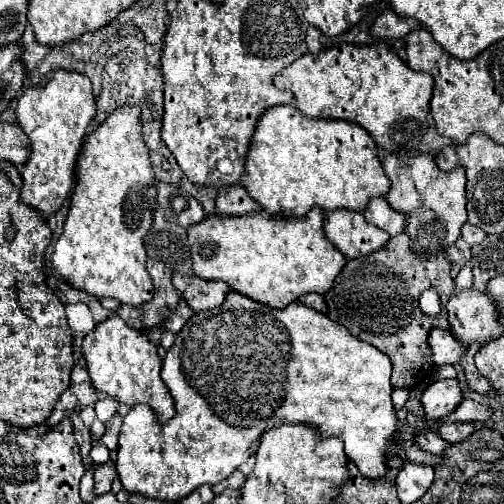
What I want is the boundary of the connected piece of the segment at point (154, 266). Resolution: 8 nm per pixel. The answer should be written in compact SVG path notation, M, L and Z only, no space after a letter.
M146 261L146 271L152 277L154 283L154 299L140 305L140 307L132 307L132 305L120 305L116 309L116 315L122 317L130 327L134 329L150 329L160 325L178 305L180 301L180 293L174 289L172 285L172 271L162 265L160 261Z

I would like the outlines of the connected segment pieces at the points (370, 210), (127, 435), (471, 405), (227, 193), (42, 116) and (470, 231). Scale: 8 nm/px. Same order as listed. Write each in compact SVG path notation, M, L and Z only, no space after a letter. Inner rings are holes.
M382 197L370 199L370 203L368 203L366 209L362 211L362 215L366 217L368 223L380 227L380 229L386 231L390 237L402 233L402 231L404 231L404 225L406 225L406 215L394 211L394 209L386 203L386 199L382 199Z
M236 291L228 293L226 301L220 307L214 309L206 309L206 311L198 311L190 317L190 323L186 323L178 333L176 333L176 341L174 345L168 349L168 355L164 357L162 363L162 371L160 377L164 381L164 385L168 387L172 399L174 399L174 409L176 415L168 421L168 423L160 423L156 413L149 405L140 404L132 407L128 411L128 415L124 417L122 429L120 429L120 437L118 437L118 455L116 455L116 471L118 477L124 485L126 491L138 491L144 497L152 497L152 499L162 499L162 501L170 501L176 503L180 499L186 497L186 493L192 493L196 487L208 483L214 485L218 481L224 481L228 475L232 475L248 457L252 457L260 445L262 435L274 427L276 421L282 423L306 423L318 429L318 433L322 435L322 439L328 437L338 437L344 443L344 453L346 457L360 469L360 473L364 477L370 479L378 479L386 473L386 465L384 465L384 453L386 453L386 445L388 439L398 431L396 429L396 409L392 405L392 385L390 385L390 375L392 375L392 363L388 357L384 357L378 349L374 349L370 343L364 343L356 337L350 335L350 331L334 321L330 321L324 313L318 313L302 303L290 303L286 309L272 309L268 305L262 305L246 295L240 295Z
M462 399L462 403L444 419L448 423L474 423L474 421L486 421L488 419L488 407L480 405L472 399Z
M228 185L218 189L216 211L220 215L252 215L262 211L260 205L248 197L242 185Z
M56 69L46 75L46 83L24 89L18 99L18 125L30 139L30 159L22 167L22 201L42 215L54 215L66 201L74 185L74 165L82 147L86 127L96 115L92 83L86 75Z
M466 223L462 227L462 239L468 241L468 245L478 245L478 243L482 243L484 237L486 237L484 231L478 229L478 227L474 227L474 225L470 225L470 223Z

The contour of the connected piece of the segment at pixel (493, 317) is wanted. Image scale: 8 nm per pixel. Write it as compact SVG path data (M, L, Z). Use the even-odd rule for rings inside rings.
M474 289L462 291L450 297L446 309L450 333L466 347L472 343L488 343L502 335L496 305L486 293Z

